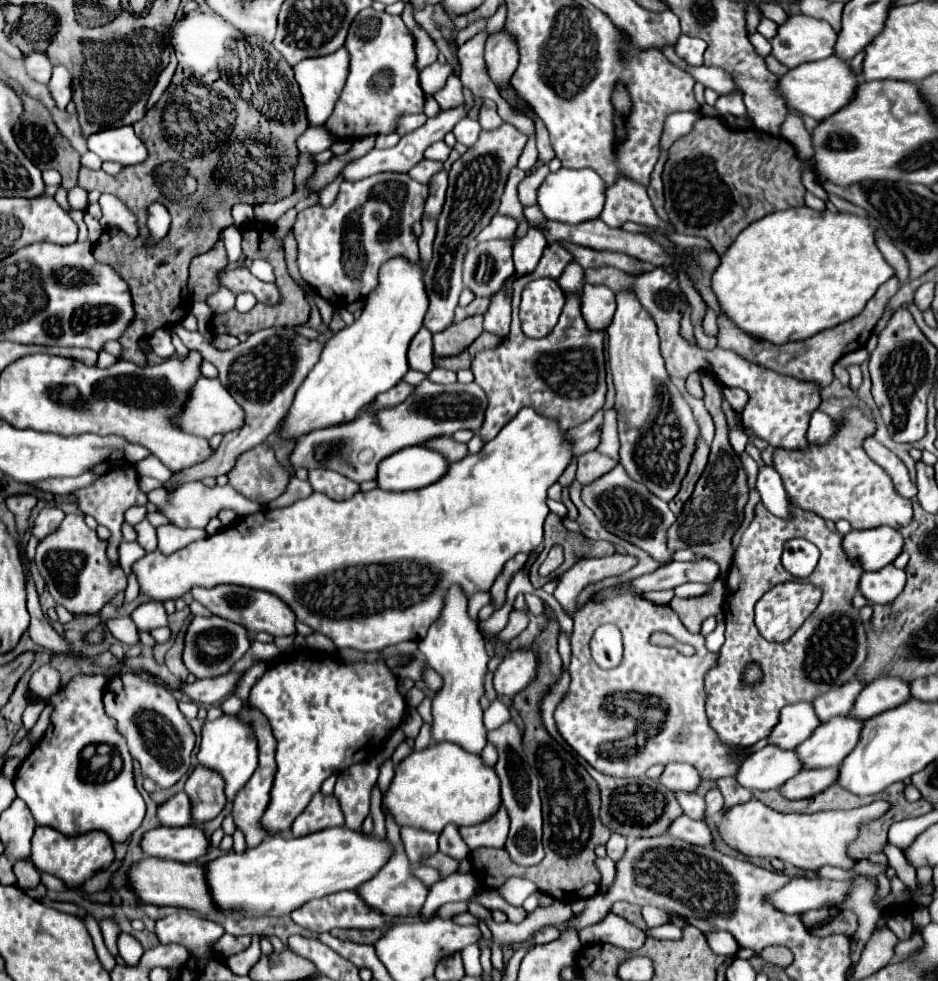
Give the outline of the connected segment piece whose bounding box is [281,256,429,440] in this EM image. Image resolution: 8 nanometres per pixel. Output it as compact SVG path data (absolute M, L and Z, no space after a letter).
M393 256L381 266L379 284L367 294L361 316L325 342L319 362L297 390L283 424L283 438L295 440L303 432L355 420L361 408L407 374L407 348L423 326L429 308L423 274L425 268L421 262L409 262L405 256Z

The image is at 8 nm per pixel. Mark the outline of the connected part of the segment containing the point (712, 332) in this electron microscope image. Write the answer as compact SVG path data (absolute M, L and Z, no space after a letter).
M706 303L706 315L703 321L703 328L705 328L705 334L709 334L709 336L715 336L717 338L717 334L719 334L719 326L717 326L717 319L713 309Z

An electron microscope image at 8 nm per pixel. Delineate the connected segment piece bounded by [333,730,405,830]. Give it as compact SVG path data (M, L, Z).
M401 730L391 732L391 736L387 736L387 740L383 744L383 754L379 752L369 762L353 764L351 768L343 770L337 776L333 796L337 798L337 802L339 802L341 810L343 810L347 828L359 830L363 820L369 816L369 794L371 794L373 784L377 782L379 764L393 754L395 746L401 740L405 740L405 734Z

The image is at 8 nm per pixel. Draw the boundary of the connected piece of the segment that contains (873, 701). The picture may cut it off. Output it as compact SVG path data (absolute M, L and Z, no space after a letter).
M879 678L867 684L855 700L855 706L849 712L849 718L869 720L885 710L897 708L909 700L909 684L899 678Z

